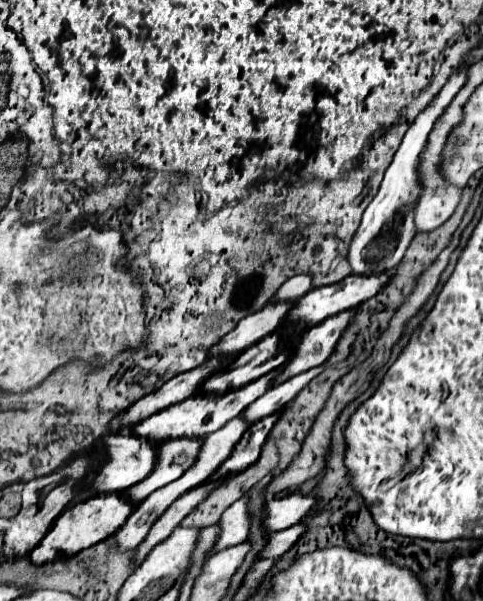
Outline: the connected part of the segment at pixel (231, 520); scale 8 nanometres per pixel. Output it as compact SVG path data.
M243 494L243 498L239 498L235 504L231 504L225 510L225 514L221 518L221 534L219 534L219 540L215 544L213 554L227 548L227 546L235 546L235 544L247 540L249 528L251 528L251 516L249 516L247 500L249 500L249 496Z

